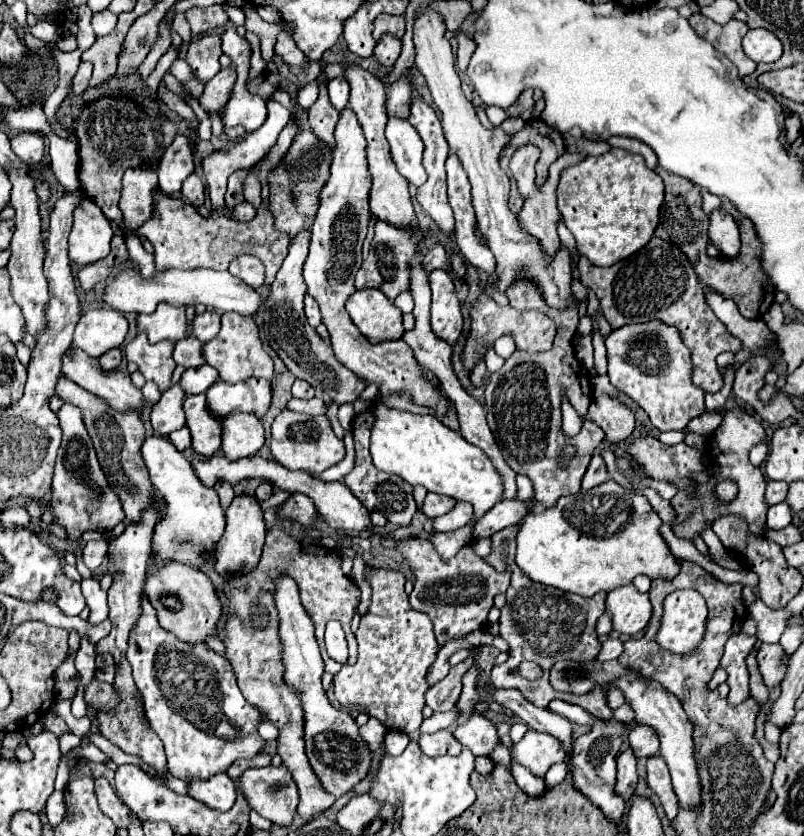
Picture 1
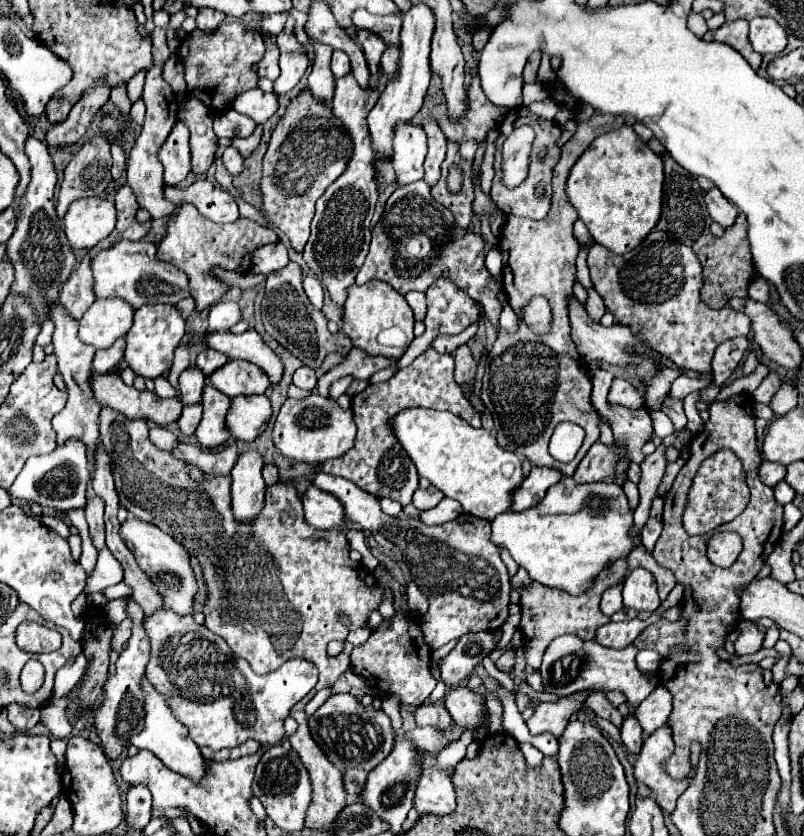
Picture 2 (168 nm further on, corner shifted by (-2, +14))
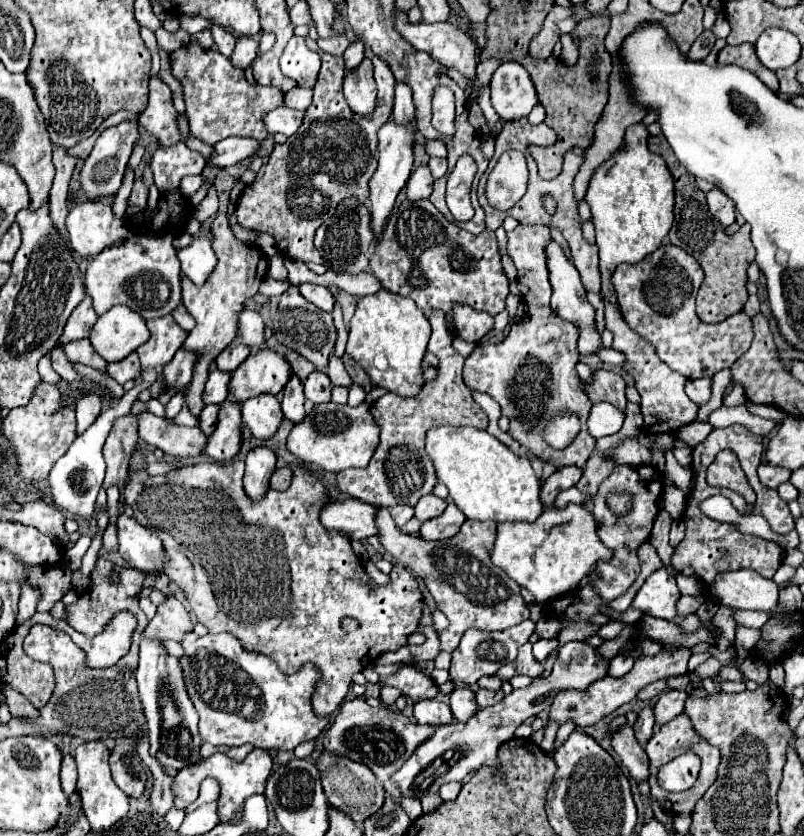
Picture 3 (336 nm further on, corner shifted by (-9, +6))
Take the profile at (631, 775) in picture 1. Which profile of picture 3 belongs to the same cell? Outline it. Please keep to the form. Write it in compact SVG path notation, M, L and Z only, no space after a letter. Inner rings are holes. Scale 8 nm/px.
M644 708L638 714L638 720L634 724L634 734L636 734L636 740L642 746L646 746L646 742L652 738L652 734L654 734L654 714L652 714L652 708Z

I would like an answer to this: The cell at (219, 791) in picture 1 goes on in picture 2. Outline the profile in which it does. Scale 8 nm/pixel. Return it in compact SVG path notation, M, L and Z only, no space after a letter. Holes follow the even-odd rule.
M143 678L141 680L141 690L143 690L143 708L145 708L145 726L143 730L131 738L131 744L137 746L139 750L149 750L153 752L169 770L175 770L179 774L185 774L199 782L205 776L205 760L197 748L197 744L189 738L189 730L177 718L173 716L173 710L169 708L169 694L161 694L153 688L153 684Z

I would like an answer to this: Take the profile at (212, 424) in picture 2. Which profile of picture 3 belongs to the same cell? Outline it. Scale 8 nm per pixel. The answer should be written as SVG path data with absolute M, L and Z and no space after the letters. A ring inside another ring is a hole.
M224 400L220 404L216 430L208 438L204 452L216 462L226 462L238 454L240 444L242 444L240 406L234 400Z

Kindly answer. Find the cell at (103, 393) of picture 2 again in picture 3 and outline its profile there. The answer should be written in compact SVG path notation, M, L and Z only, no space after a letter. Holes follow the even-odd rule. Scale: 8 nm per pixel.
M150 412L136 414L136 420L140 440L154 448L160 448L172 458L198 456L206 444L206 436L200 432L198 426L178 426L174 424L174 420L160 418Z

